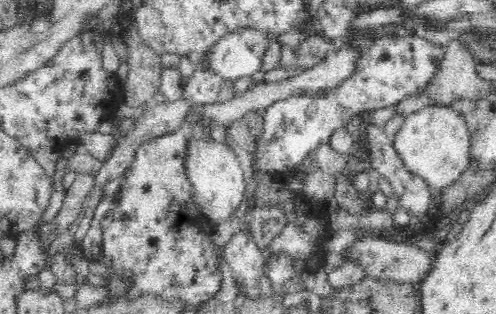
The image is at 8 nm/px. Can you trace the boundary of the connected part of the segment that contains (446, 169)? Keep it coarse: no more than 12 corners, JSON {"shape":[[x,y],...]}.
{"shape":[[449,105],[405,116],[393,140],[435,192],[469,166],[465,116]]}

